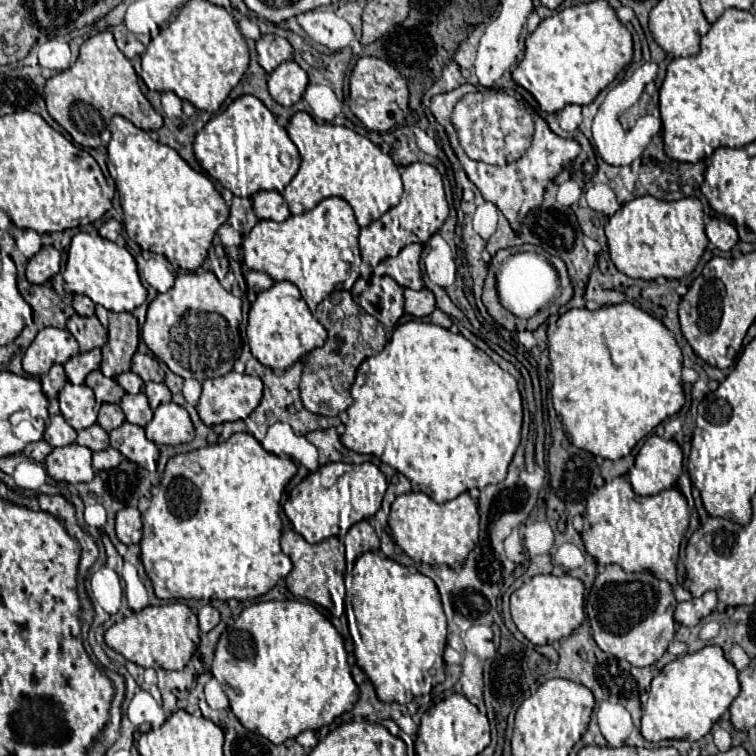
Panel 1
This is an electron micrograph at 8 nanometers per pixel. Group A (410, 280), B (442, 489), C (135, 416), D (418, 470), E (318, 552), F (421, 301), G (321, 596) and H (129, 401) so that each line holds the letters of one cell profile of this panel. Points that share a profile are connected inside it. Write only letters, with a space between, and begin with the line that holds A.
A
B D
C H
E G
F

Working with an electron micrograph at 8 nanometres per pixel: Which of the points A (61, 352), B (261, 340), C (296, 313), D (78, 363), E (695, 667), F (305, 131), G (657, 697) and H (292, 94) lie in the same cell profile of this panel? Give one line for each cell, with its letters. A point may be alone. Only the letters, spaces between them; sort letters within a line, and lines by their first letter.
A
B C
D
E G
F
H

